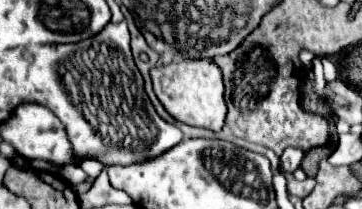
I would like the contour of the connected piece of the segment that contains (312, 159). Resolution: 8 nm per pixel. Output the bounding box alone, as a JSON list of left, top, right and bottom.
[301,146,331,176]

